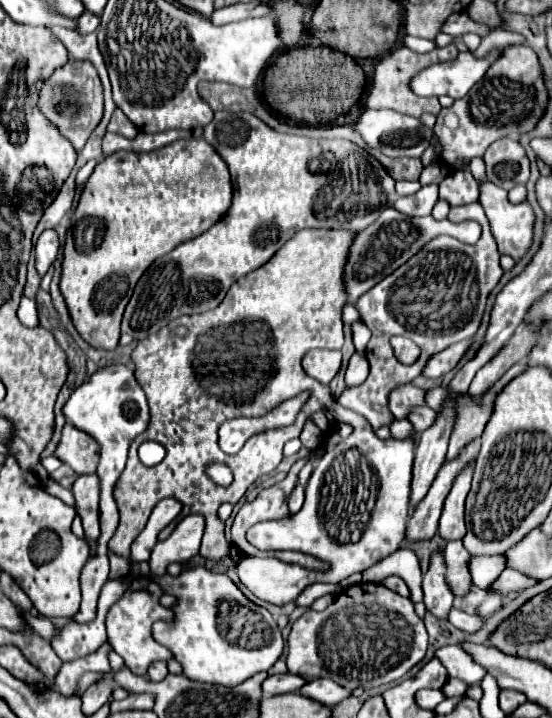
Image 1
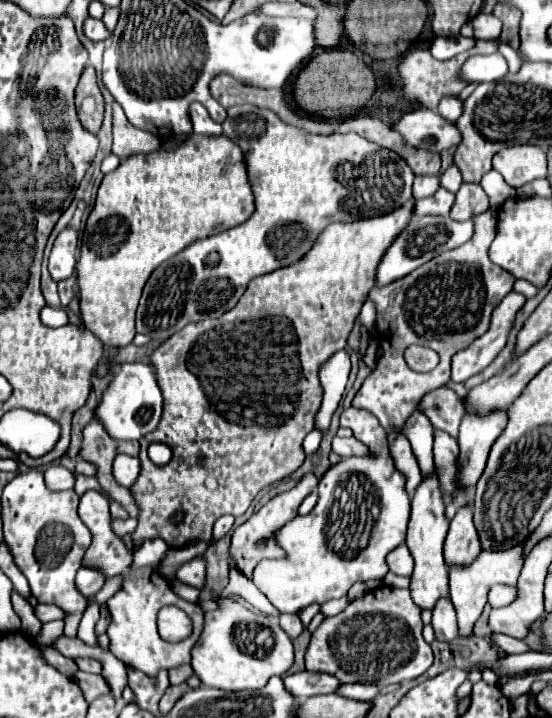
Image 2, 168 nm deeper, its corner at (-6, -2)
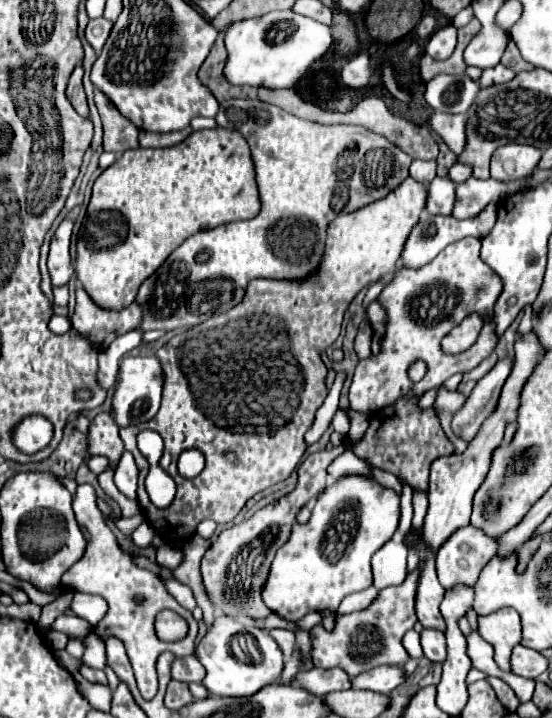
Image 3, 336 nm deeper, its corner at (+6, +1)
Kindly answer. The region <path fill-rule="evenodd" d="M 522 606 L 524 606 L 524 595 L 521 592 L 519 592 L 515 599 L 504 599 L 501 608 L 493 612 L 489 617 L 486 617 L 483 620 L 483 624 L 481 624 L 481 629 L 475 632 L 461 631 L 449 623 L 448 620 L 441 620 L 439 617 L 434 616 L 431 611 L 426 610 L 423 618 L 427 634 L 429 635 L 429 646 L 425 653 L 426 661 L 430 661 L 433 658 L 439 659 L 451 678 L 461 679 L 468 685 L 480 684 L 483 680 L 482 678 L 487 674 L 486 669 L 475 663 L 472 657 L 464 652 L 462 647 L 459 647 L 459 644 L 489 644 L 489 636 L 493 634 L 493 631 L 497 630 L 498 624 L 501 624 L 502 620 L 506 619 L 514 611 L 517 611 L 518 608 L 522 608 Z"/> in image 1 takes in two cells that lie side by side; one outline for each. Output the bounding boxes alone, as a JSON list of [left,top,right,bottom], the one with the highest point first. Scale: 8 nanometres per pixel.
[[423,592,524,661],[434,644,487,685]]

